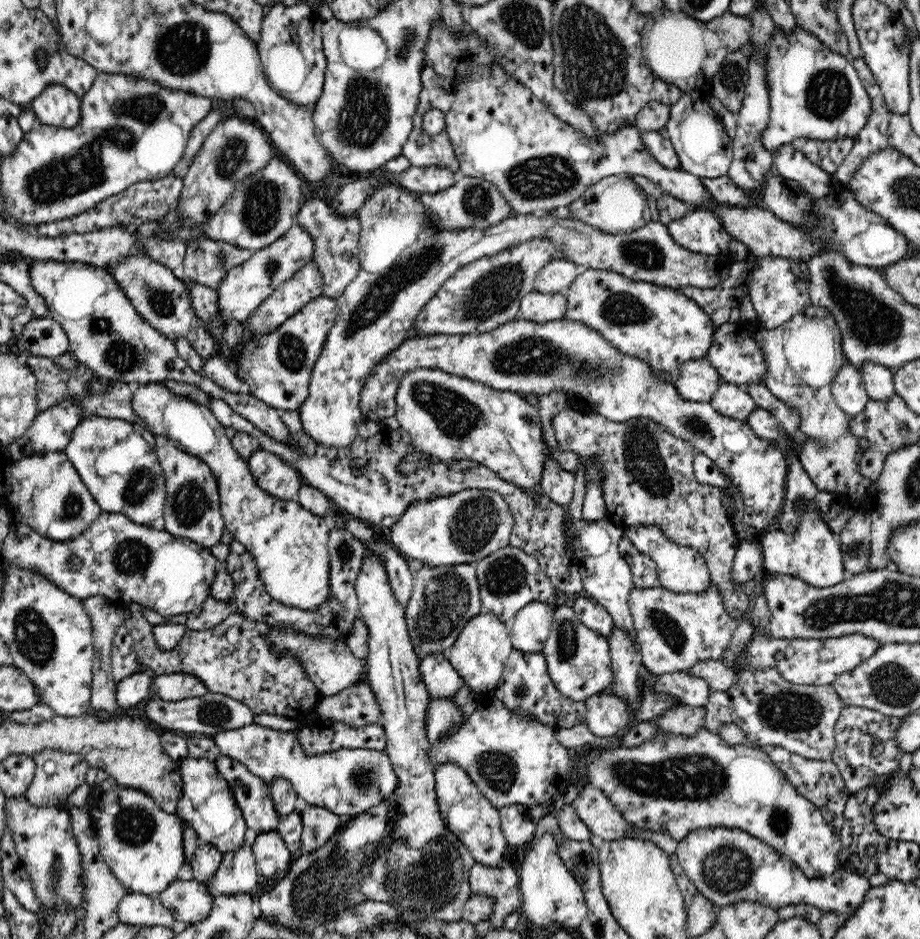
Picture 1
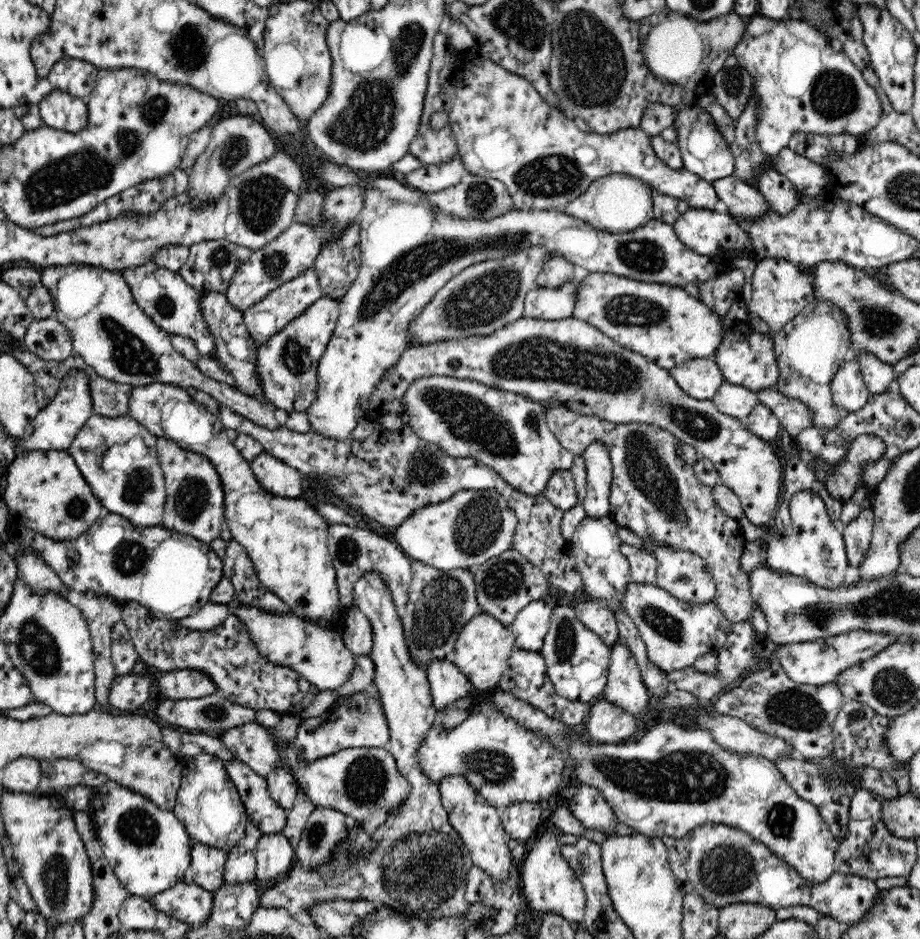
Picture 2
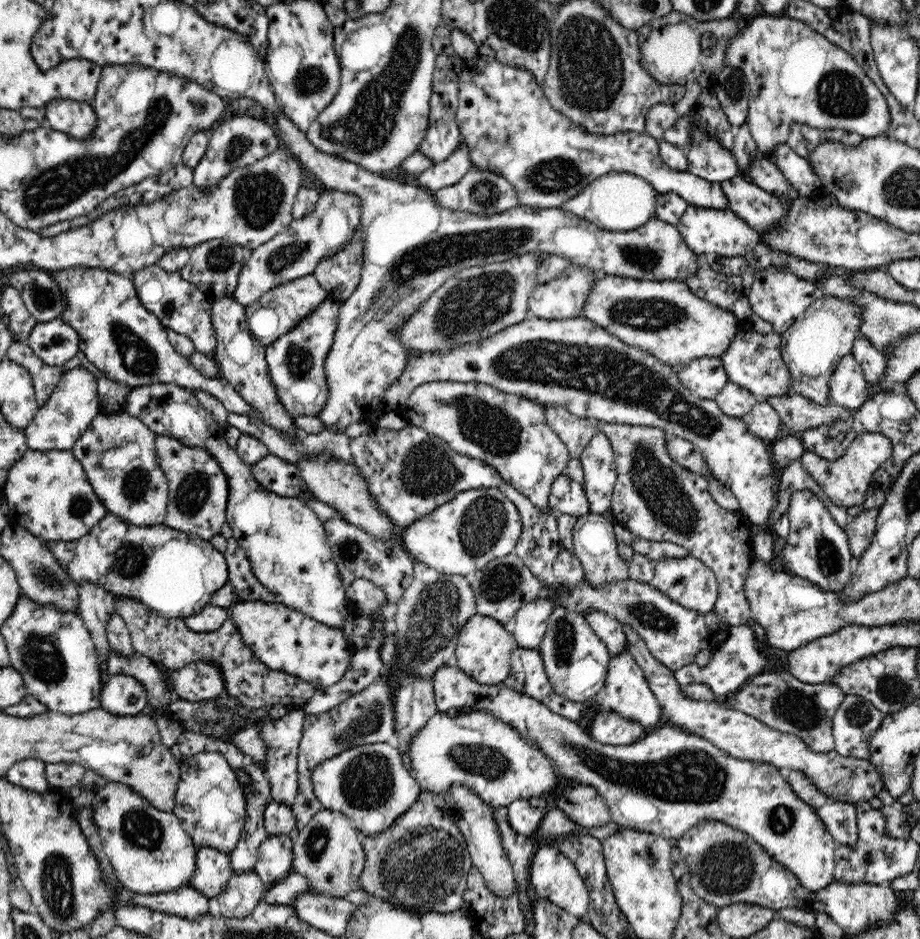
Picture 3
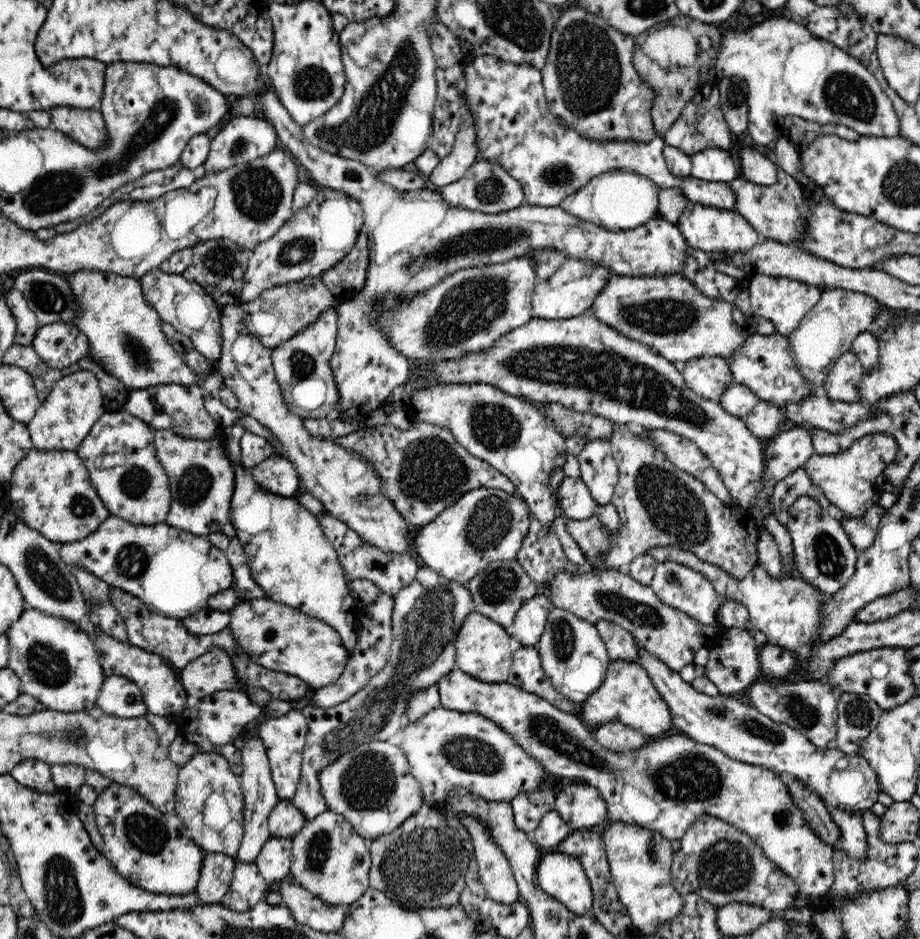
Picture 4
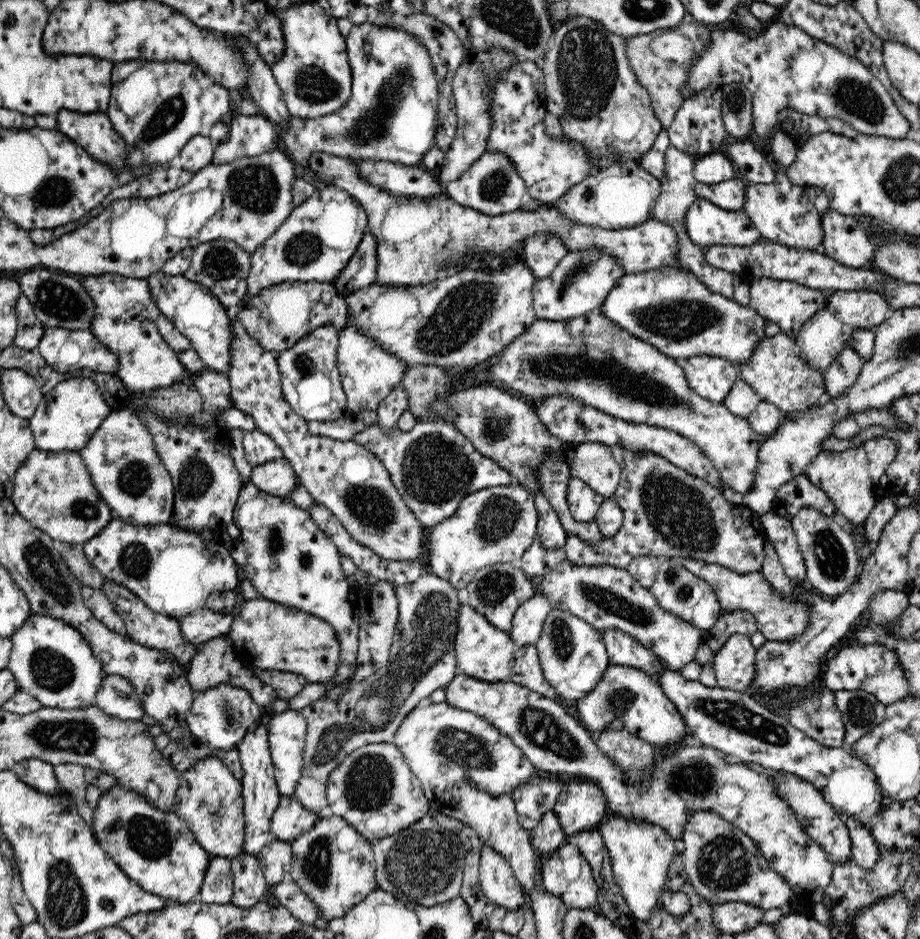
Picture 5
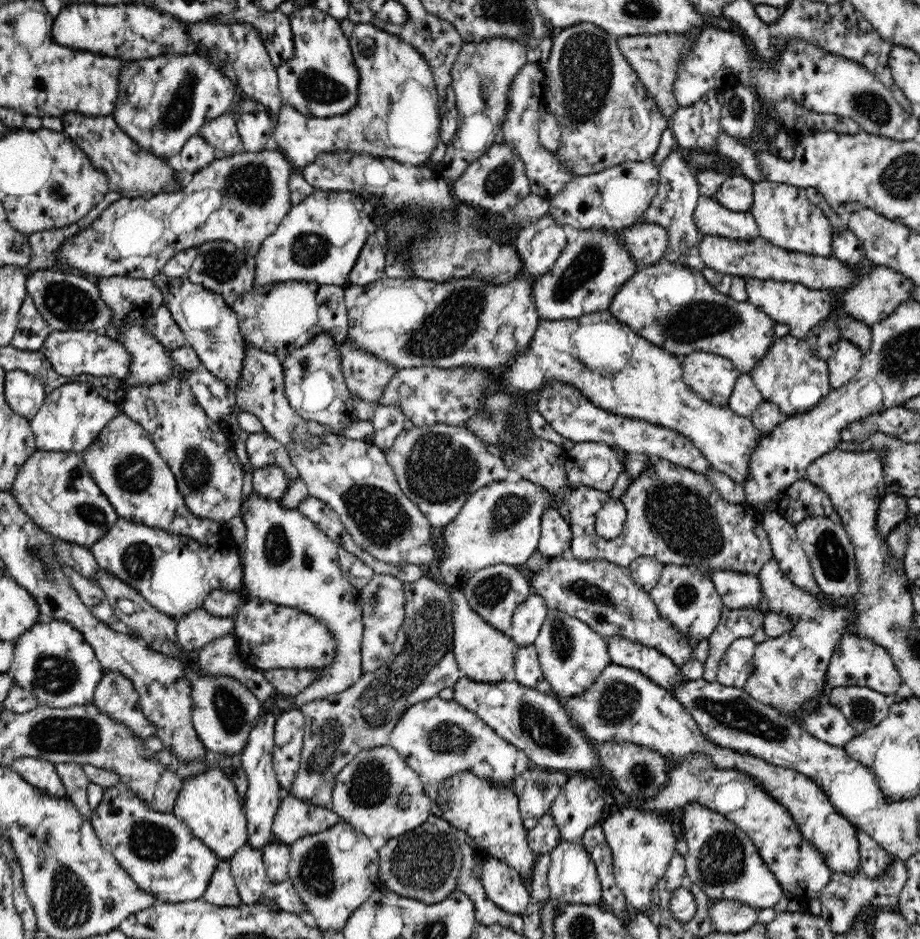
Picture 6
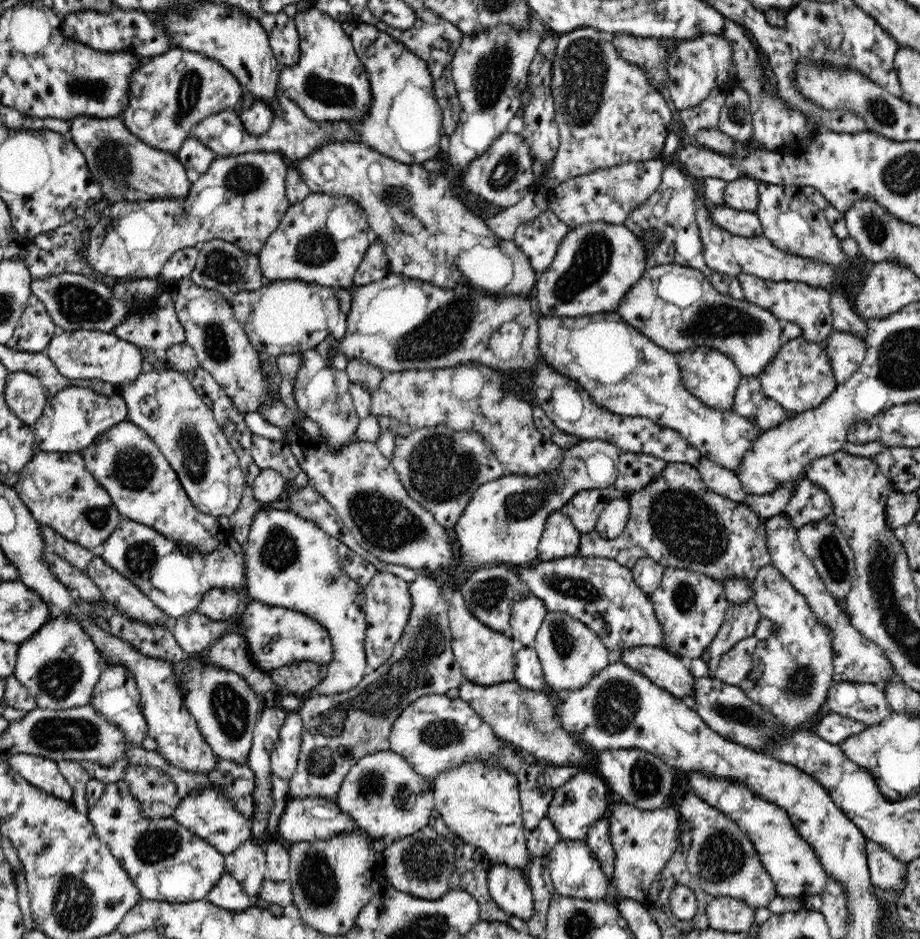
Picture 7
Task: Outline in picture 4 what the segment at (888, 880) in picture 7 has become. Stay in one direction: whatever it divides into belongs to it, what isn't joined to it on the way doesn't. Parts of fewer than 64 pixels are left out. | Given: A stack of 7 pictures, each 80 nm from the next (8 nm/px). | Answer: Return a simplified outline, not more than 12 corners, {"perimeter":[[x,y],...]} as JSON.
{"perimeter":[[824,801],[840,838],[836,848],[866,859],[866,833],[859,811]]}

